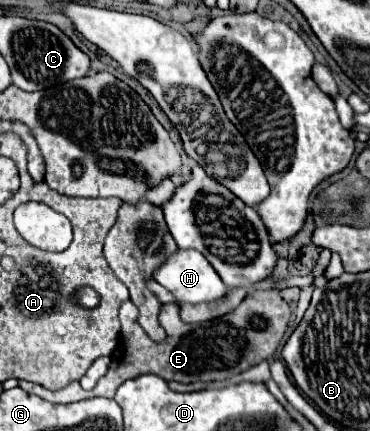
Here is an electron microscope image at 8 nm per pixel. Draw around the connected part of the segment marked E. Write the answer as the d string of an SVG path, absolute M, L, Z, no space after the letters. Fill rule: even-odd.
M146 279L146 287L156 295L156 299L164 305L160 311L160 325L166 331L166 339L162 343L152 341L142 327L136 321L136 307L132 301L124 301L118 311L118 319L122 325L122 337L120 337L120 347L112 355L110 369L106 371L104 377L98 379L96 387L90 391L84 391L78 383L68 383L68 387L60 391L48 391L36 383L20 381L18 385L28 391L36 393L42 399L48 399L52 403L74 403L74 401L84 401L92 397L108 397L112 399L116 389L132 377L144 375L144 373L154 373L166 381L180 381L180 383L194 383L194 381L222 381L230 375L242 373L250 369L252 365L270 359L280 345L288 319L290 319L290 307L288 303L280 297L278 291L260 291L252 289L244 303L236 307L236 311L230 311L228 315L222 315L218 319L206 321L206 323L182 323L178 315L178 305L172 303L172 293L164 289L160 283L154 279Z

